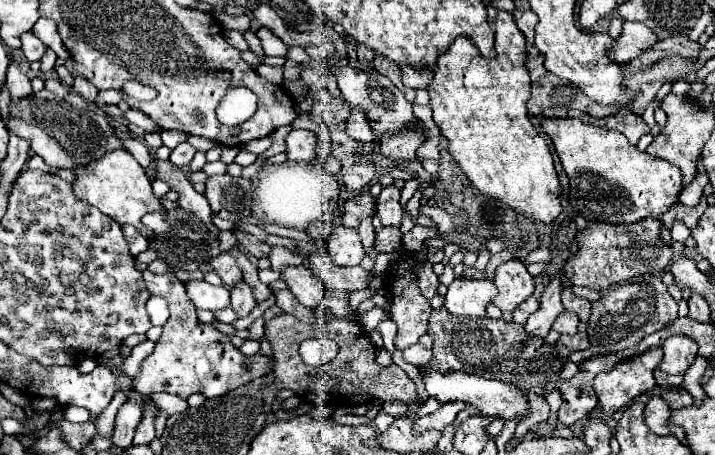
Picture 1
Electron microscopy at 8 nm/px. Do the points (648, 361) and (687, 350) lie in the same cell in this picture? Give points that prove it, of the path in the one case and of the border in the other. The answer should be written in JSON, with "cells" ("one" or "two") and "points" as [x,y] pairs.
{"cells":"two","points":[[659,367],[659,364],[663,361],[664,356],[662,347]]}

